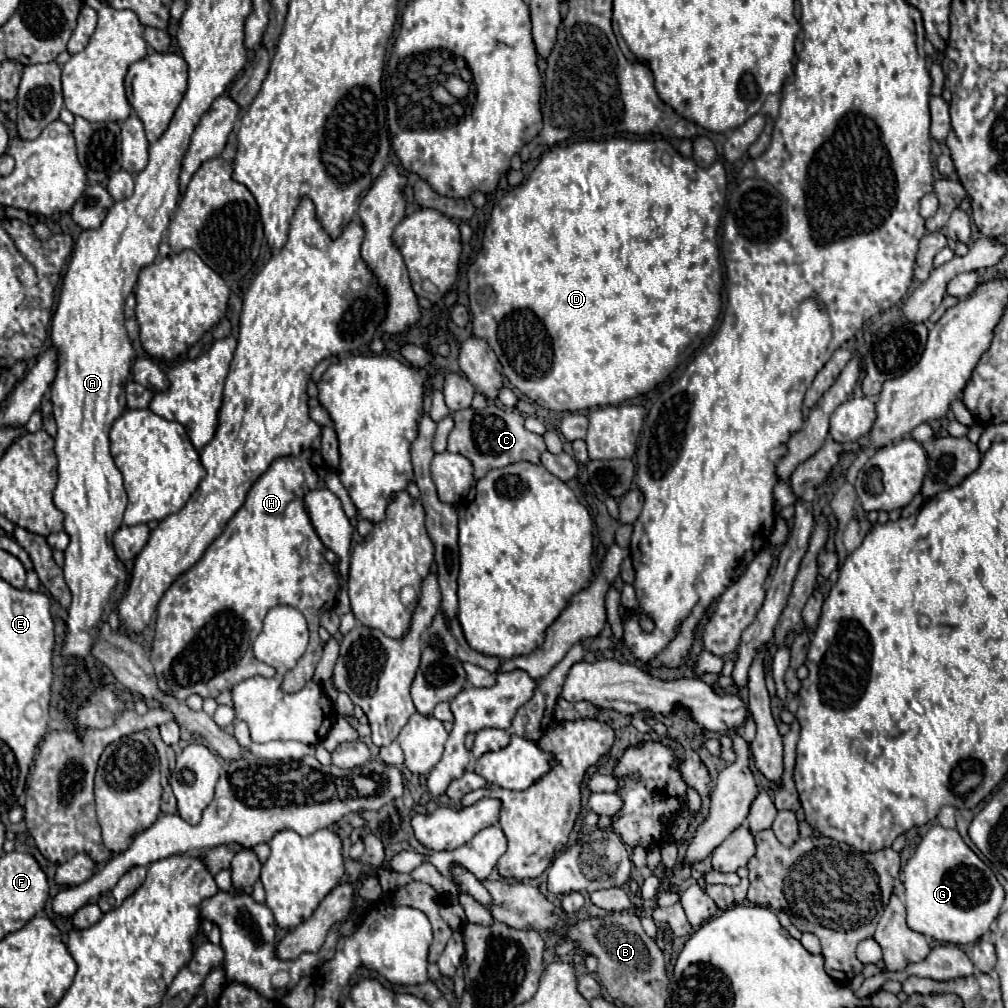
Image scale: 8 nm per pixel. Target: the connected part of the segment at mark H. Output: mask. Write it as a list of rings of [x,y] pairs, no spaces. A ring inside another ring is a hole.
[[[315,448],[305,450],[299,456],[281,456],[275,458],[269,470],[251,486],[245,504],[241,510],[227,522],[223,534],[205,550],[201,560],[183,572],[171,588],[163,594],[157,612],[157,628],[151,650],[151,660],[161,684],[161,690],[173,692],[177,700],[185,700],[191,694],[199,694],[203,698],[215,698],[223,686],[237,684],[253,674],[273,676],[275,670],[263,662],[257,662],[253,652],[249,650],[255,636],[261,632],[261,624],[265,614],[277,604],[289,604],[299,608],[305,614],[305,620],[311,630],[311,640],[307,652],[299,658],[297,666],[285,672],[283,688],[285,692],[297,692],[313,678],[315,664],[323,654],[319,630],[319,618],[323,612],[331,610],[337,602],[339,578],[335,568],[325,560],[325,544],[315,534],[315,528],[305,510],[303,496],[307,490],[323,488],[325,482],[325,462],[321,460]],[[233,670],[231,682],[227,684],[225,676]]]

